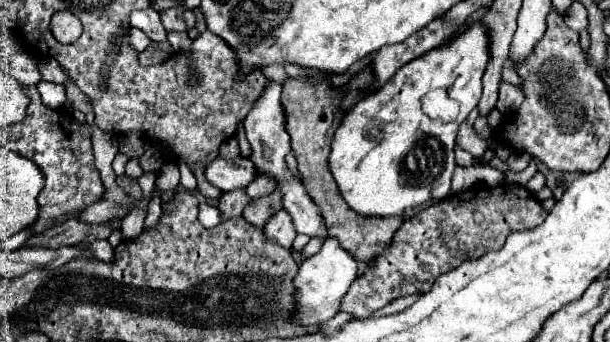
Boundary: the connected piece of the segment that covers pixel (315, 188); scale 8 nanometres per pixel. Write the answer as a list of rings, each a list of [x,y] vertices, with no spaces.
[[[365,68],[363,72],[353,76],[351,82],[347,86],[343,86],[341,90],[331,88],[331,84],[327,80],[323,80],[323,76],[327,76],[327,74],[309,74],[309,76],[313,78],[311,82],[299,82],[299,80],[289,78],[289,82],[283,86],[281,102],[283,102],[283,108],[285,108],[287,132],[291,136],[291,148],[293,148],[293,154],[297,158],[297,166],[299,166],[299,172],[303,176],[305,190],[313,198],[313,202],[321,208],[321,214],[323,214],[329,236],[337,238],[339,244],[351,256],[355,256],[355,260],[363,260],[365,264],[369,264],[383,248],[389,246],[391,236],[401,226],[403,218],[401,216],[361,218],[359,214],[355,214],[345,204],[345,200],[341,198],[341,194],[337,190],[337,184],[335,184],[333,176],[329,174],[327,156],[329,156],[329,150],[331,150],[329,146],[331,146],[333,134],[343,120],[343,112],[339,112],[341,100],[351,90],[365,90],[369,86],[369,82],[373,80],[373,74],[371,74],[371,68]]]

